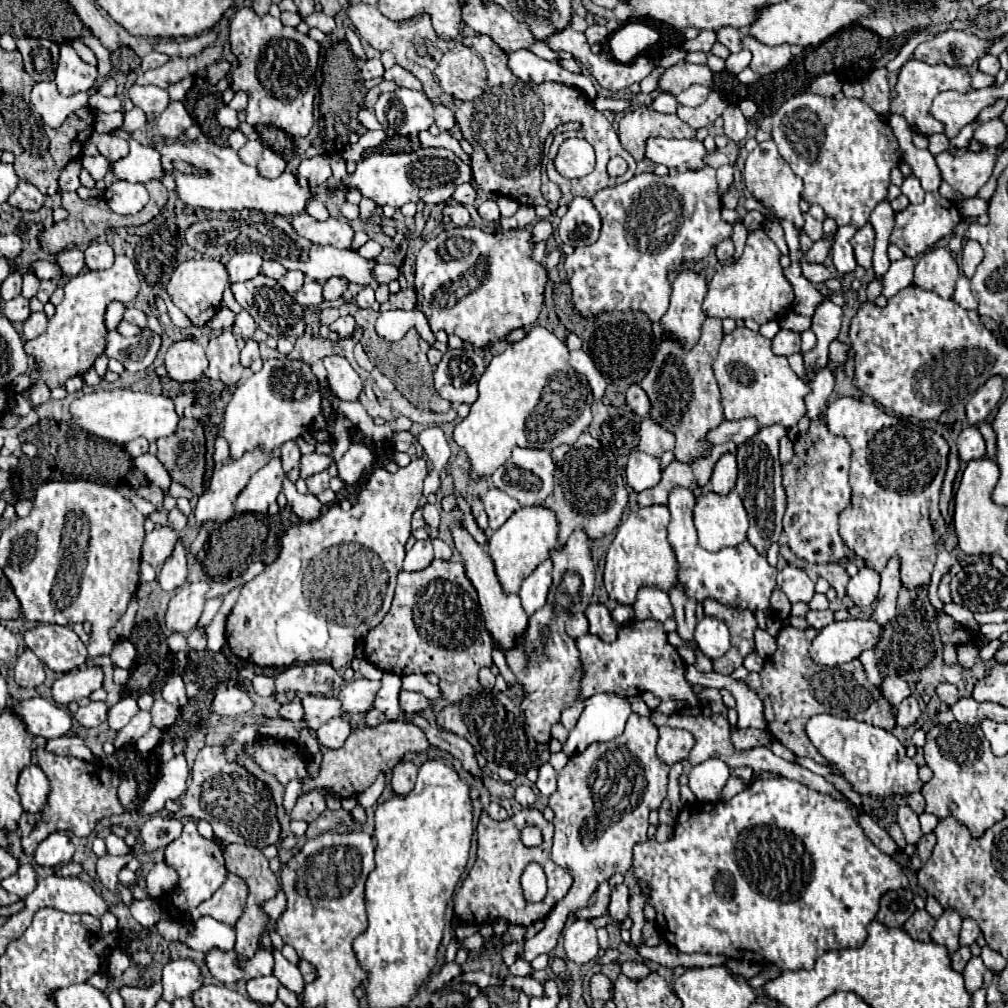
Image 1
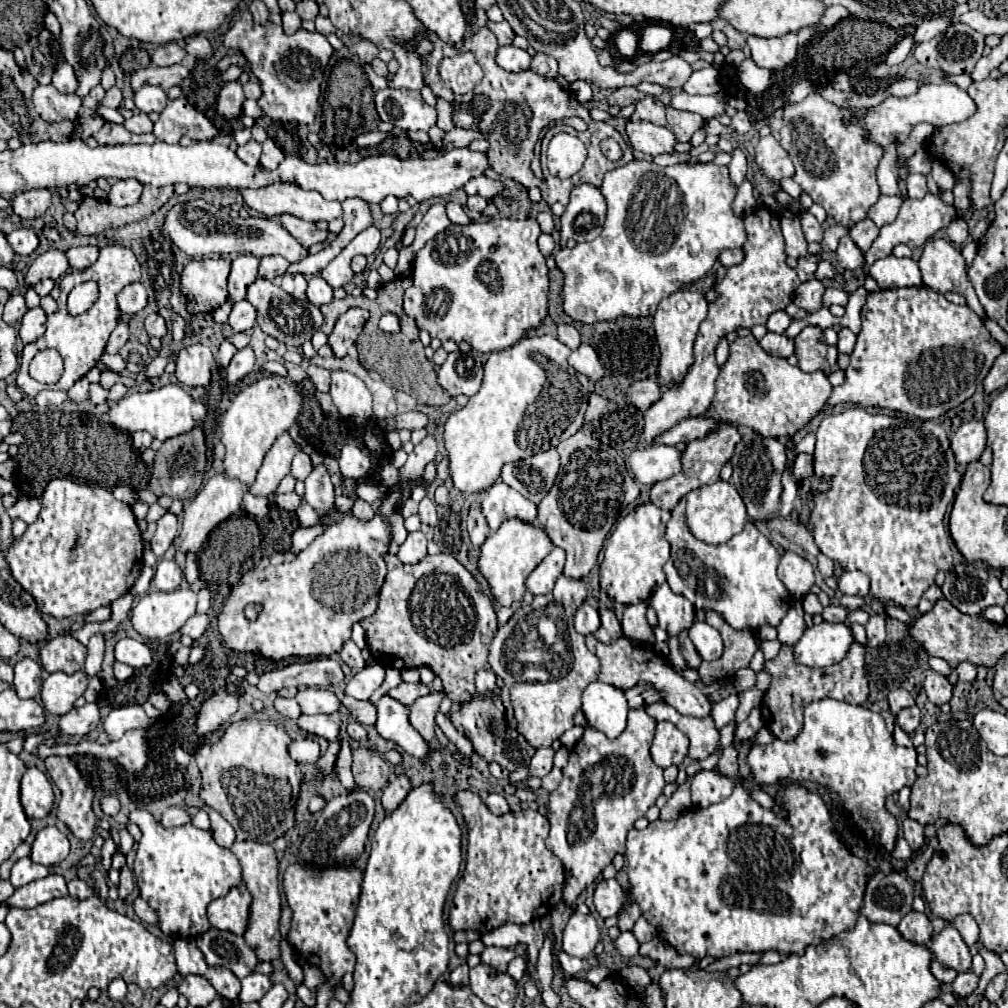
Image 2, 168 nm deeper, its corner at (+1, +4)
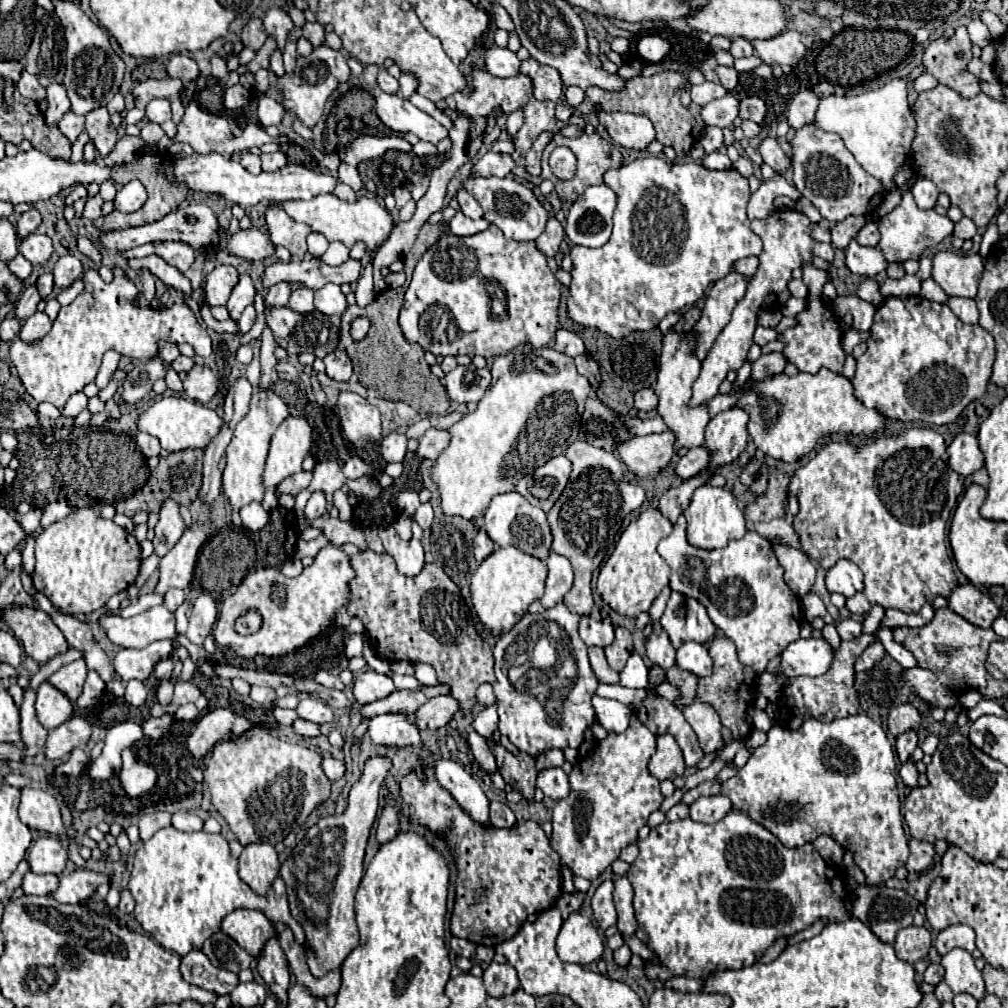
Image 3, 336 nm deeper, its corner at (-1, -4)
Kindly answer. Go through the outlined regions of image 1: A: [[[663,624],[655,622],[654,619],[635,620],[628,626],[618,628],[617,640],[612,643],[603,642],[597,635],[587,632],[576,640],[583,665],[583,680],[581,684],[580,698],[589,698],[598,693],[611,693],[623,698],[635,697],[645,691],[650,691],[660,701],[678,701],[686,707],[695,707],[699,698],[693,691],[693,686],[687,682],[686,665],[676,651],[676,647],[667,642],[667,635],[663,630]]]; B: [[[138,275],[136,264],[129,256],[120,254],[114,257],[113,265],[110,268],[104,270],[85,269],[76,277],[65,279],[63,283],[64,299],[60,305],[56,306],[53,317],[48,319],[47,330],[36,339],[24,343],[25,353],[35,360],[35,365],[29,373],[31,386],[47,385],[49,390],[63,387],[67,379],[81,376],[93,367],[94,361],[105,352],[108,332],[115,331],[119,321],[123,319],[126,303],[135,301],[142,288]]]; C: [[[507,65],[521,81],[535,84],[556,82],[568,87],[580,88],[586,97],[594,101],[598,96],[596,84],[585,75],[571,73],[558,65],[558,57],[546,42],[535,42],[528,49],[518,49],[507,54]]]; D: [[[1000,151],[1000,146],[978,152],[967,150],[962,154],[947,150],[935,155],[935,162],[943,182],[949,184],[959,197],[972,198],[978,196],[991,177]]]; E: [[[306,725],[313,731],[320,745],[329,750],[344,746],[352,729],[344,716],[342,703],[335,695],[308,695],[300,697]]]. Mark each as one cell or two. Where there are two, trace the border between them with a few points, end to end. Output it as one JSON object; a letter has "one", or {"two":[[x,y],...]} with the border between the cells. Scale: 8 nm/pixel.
{"A":"one","B":{"two":[[125,303],[113,300],[105,308],[105,325],[108,331]]},"C":{"two":[[527,50],[542,58],[557,62]]},"D":"one","E":{"two":[[343,716],[329,718],[314,732]]}}

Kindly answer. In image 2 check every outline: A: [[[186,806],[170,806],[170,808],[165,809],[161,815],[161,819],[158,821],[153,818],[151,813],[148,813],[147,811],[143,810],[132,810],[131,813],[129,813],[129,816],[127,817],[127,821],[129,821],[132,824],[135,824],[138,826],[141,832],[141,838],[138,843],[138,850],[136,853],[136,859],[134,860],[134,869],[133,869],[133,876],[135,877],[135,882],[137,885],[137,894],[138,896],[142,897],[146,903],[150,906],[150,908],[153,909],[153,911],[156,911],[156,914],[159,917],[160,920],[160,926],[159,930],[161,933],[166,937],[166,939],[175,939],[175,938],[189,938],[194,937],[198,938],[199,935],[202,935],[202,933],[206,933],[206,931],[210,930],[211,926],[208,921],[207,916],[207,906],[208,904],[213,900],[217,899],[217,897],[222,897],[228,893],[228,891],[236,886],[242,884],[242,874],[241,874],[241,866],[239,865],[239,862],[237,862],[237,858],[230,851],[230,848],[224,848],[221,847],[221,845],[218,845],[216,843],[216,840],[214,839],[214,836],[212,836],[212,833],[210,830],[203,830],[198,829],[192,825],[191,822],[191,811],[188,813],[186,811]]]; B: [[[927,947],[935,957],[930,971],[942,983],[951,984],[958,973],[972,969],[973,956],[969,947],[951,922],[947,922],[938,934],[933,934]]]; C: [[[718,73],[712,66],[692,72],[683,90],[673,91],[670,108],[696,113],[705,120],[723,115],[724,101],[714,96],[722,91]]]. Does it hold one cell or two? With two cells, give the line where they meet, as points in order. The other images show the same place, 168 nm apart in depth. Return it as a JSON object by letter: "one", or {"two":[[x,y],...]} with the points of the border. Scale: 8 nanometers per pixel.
{"A":{"two":[[157,821],[166,828],[190,822]]},"B":{"two":[[935,958],[943,964],[950,966],[957,973]]},"C":{"two":[[683,89],[687,94],[711,94],[713,96]]}}

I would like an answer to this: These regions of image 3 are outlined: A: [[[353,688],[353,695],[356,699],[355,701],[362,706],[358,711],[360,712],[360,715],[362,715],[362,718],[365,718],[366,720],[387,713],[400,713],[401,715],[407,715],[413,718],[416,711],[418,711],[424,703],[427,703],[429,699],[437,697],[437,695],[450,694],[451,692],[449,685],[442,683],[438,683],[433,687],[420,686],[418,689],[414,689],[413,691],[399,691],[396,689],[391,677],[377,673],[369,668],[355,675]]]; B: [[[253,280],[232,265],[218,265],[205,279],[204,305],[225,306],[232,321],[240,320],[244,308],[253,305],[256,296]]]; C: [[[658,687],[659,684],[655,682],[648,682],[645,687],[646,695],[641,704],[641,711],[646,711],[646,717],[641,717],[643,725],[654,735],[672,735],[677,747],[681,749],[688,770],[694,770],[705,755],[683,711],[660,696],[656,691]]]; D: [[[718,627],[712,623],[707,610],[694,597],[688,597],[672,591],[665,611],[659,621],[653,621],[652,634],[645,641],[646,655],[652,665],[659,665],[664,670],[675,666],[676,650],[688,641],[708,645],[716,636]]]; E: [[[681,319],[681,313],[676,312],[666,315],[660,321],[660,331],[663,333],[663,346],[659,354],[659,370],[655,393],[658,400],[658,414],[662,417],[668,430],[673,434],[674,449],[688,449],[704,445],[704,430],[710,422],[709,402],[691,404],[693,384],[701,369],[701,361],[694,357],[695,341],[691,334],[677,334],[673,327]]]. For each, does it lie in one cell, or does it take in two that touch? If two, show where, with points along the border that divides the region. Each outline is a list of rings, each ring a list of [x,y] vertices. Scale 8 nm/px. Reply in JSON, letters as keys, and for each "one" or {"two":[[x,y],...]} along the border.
{"A":{"two":[[396,690],[382,698],[372,702],[365,702],[361,705]]},"B":{"two":[[240,273],[237,282],[231,289],[225,306]]},"C":"one","D":{"two":[[660,620],[659,623],[676,649]]},"E":"one"}

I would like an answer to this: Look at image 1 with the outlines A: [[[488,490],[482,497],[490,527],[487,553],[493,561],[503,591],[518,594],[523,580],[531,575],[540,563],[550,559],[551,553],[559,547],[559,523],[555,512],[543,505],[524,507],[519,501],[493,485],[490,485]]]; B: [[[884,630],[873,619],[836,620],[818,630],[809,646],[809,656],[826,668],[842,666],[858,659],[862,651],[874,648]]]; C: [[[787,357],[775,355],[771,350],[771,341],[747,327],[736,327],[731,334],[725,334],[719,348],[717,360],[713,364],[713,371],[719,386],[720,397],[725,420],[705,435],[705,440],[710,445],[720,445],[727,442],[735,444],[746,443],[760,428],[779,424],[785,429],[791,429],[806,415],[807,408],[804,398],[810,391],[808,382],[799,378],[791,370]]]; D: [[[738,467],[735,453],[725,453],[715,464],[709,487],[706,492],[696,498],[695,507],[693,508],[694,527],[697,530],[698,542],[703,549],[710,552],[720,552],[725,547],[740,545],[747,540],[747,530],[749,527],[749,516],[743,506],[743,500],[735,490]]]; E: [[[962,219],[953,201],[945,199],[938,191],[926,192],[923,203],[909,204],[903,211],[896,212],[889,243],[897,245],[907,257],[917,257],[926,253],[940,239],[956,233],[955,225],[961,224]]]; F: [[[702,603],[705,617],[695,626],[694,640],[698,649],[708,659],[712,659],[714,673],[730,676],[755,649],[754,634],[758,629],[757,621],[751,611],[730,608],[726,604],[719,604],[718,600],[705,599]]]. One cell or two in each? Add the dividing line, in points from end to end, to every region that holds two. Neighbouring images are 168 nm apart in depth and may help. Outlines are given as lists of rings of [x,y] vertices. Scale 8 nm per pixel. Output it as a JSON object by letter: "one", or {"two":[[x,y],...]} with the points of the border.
{"A":{"two":[[522,506],[515,510],[497,528],[490,531]]},"B":"one","C":{"two":[[725,419],[736,420],[751,416],[760,427]]},"D":{"two":[[708,488],[720,494],[733,491]]},"E":"one","F":{"two":[[705,616],[710,615],[719,618],[729,631],[730,646],[721,656],[712,660]]}}

